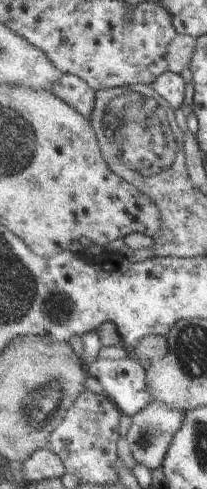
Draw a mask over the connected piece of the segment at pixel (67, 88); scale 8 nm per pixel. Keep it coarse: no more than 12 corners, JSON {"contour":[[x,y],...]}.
{"contour":[[66,74],[51,91],[87,118],[96,90],[77,75]]}

